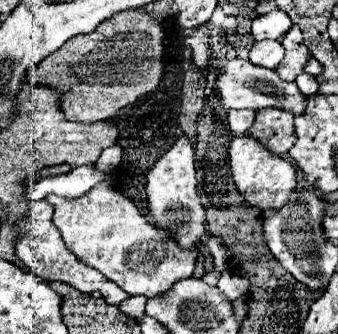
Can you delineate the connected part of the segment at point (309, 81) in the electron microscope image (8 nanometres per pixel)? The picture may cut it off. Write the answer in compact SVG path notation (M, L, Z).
M301 73L295 81L297 81L297 85L299 85L301 93L303 93L303 95L307 95L307 97L315 95L315 93L317 93L317 89L319 89L317 79L315 79L313 75L309 75L309 73Z

